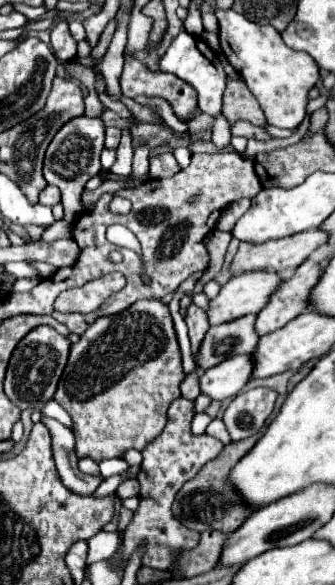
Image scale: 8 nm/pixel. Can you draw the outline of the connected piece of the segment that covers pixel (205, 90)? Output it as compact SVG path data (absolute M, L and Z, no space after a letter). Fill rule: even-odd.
M186 31L178 33L178 37L168 47L168 51L160 57L158 67L164 73L174 73L180 79L186 79L198 91L200 111L204 111L212 117L222 113L222 95L224 95L224 89L226 89L227 75L220 59L210 50L210 47L206 47L206 43L200 37L194 37Z

